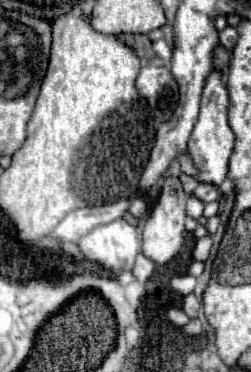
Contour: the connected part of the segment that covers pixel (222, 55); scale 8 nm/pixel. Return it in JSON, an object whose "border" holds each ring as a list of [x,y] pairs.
{"border":[[[222,45],[216,47],[216,51],[214,51],[214,67],[220,69],[222,73],[226,73],[226,69],[228,69],[228,61],[230,61],[230,53],[228,53]]]}

